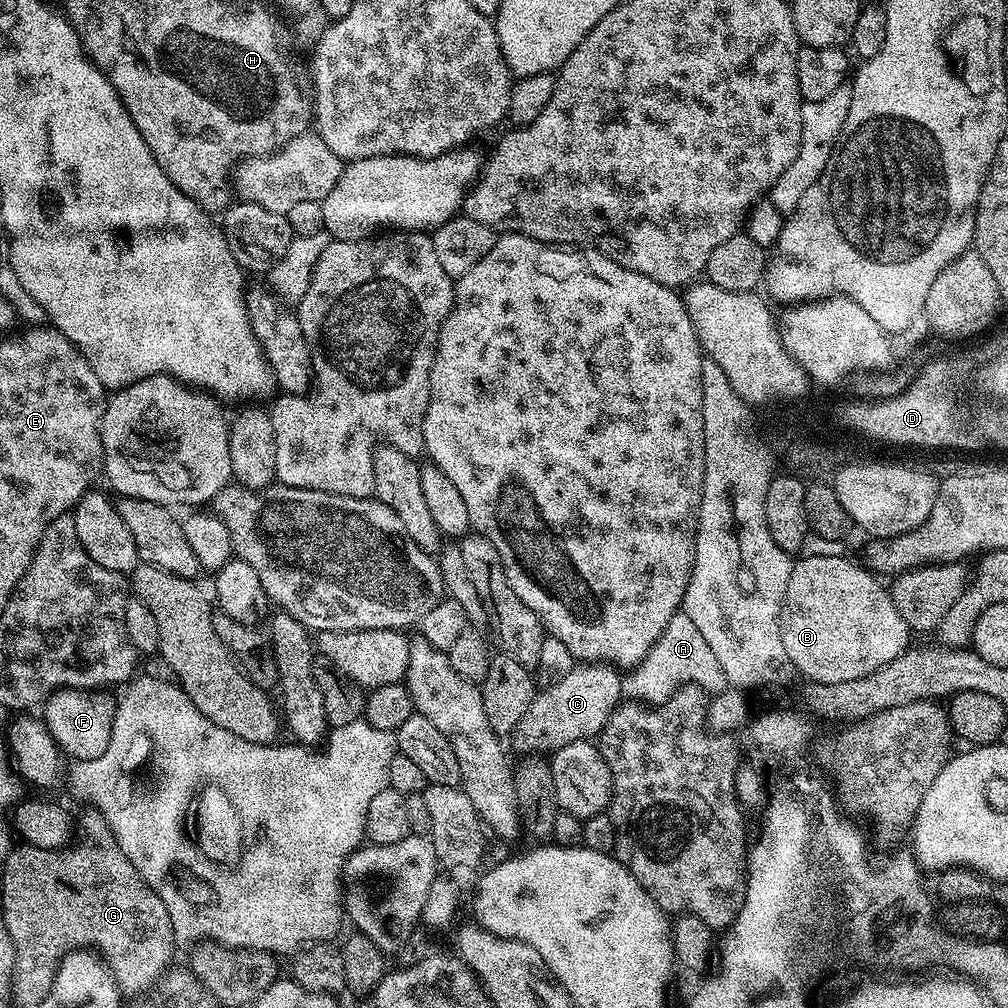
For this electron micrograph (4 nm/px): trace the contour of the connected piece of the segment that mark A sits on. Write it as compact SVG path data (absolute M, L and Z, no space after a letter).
M683 610L671 616L666 630L659 636L658 642L647 652L646 658L621 681L621 695L628 700L656 707L662 705L687 684L702 688L710 696L727 691L729 687L725 671L707 645L698 626L691 621Z

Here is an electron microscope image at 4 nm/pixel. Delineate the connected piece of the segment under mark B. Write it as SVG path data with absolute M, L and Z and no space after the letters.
M845 555L841 556L800 556L792 565L790 579L787 582L786 594L780 607L779 634L783 646L783 657L790 660L793 666L804 676L807 681L815 684L834 685L839 682L850 682L857 678L868 677L874 670L881 669L887 662L907 651L912 638L911 629L906 626L905 619L899 614L894 606L894 602L889 594L889 589L882 583L867 567L861 563L854 563L847 559Z

